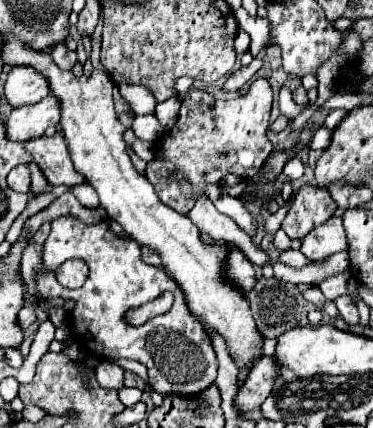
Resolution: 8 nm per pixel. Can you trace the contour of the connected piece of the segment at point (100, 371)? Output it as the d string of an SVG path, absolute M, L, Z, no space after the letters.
M108 361L100 363L96 367L96 377L98 377L98 383L102 387L106 387L106 389L120 389L120 387L124 387L124 383L122 383L124 381L124 369L114 365L114 363L108 363Z

